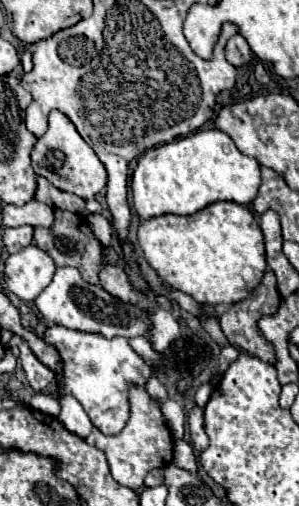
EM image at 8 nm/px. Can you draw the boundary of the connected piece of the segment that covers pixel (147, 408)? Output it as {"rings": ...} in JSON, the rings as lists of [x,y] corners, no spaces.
{"rings":[[[134,386],[130,388],[130,420],[126,428],[116,436],[104,436],[102,432],[98,432],[98,428],[94,428],[86,438],[86,442],[94,442],[96,448],[106,452],[110,472],[118,484],[136,490],[144,486],[144,476],[152,468],[166,466],[172,460],[172,436],[166,432],[160,432],[162,426],[166,426],[166,420],[160,408],[154,404],[154,400],[144,388]]]}

